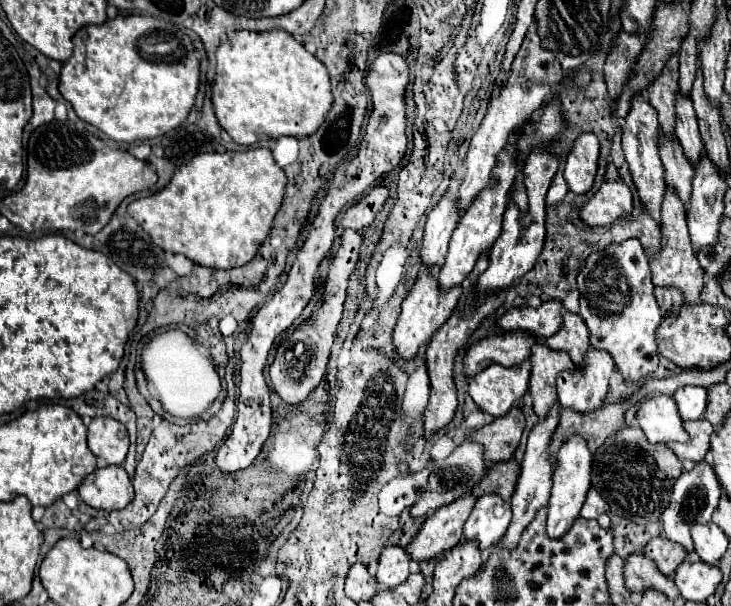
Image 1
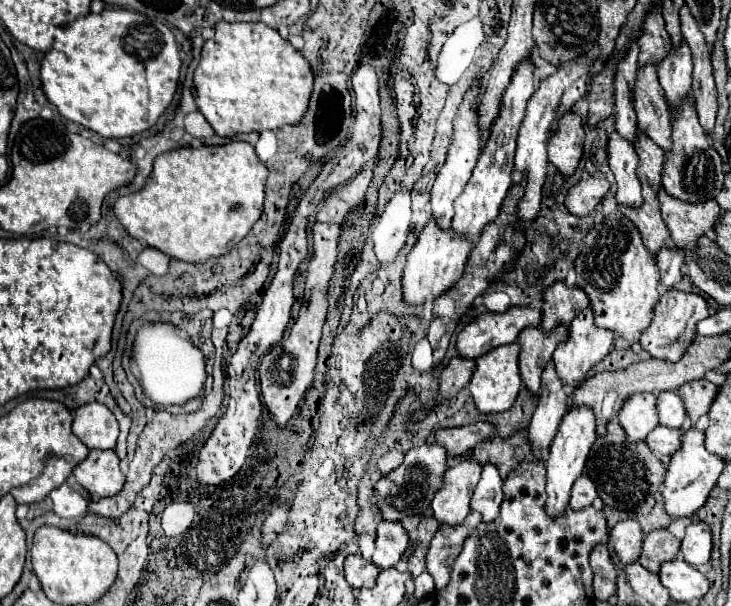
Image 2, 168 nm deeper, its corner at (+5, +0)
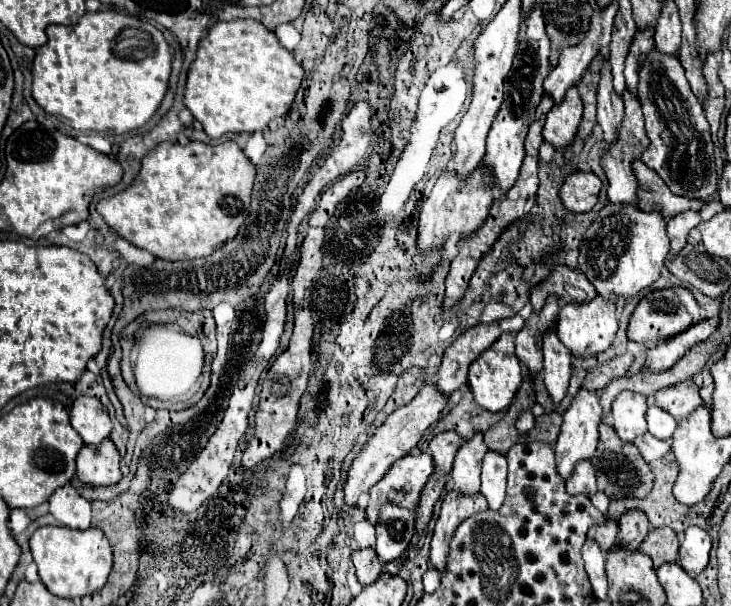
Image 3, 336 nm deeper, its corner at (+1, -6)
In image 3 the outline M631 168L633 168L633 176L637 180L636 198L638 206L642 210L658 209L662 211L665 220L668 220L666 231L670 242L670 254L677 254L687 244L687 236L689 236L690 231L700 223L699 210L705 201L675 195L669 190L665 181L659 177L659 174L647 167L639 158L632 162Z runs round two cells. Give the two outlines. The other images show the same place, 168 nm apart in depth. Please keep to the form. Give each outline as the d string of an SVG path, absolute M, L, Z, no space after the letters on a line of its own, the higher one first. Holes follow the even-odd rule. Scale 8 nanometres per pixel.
M639 158L632 162L633 176L637 180L637 204L642 210L661 210L665 220L689 210L700 210L704 200L675 195L659 174L647 167Z
M689 210L669 218L666 228L670 242L670 254L677 254L687 244L687 236L701 221L699 210Z

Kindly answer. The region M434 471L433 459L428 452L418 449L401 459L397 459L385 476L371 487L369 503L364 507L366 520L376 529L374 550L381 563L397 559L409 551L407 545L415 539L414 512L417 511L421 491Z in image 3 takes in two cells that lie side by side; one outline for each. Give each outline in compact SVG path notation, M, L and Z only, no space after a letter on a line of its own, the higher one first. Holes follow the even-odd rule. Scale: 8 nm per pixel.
M416 449L414 452L409 453L409 455L397 459L393 466L385 473L385 476L371 487L369 503L364 507L366 520L369 521L369 524L377 524L379 509L386 502L394 502L396 505L404 507L404 509L409 509L409 511L417 511L421 491L433 471L433 459L428 452L424 453Z
M394 502L381 505L378 512L376 542L374 550L381 563L397 559L403 552L409 551L407 545L415 539L415 514Z

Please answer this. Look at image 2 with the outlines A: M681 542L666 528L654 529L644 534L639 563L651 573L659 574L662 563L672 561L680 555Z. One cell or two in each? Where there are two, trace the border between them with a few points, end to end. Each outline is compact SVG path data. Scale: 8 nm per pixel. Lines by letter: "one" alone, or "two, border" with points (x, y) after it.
A: one

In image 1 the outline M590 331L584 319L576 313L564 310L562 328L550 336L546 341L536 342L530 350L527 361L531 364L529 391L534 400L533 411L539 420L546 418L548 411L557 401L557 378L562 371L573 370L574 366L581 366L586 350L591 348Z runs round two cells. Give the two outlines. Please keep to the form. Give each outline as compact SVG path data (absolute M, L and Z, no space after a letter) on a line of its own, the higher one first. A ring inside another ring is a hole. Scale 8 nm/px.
M564 310L562 328L544 342L555 351L570 354L575 366L581 366L586 350L591 348L590 331L584 319L576 313Z
M539 341L532 346L527 362L531 364L529 391L534 400L533 411L542 420L557 401L558 375L573 370L575 365L566 351L555 351Z

